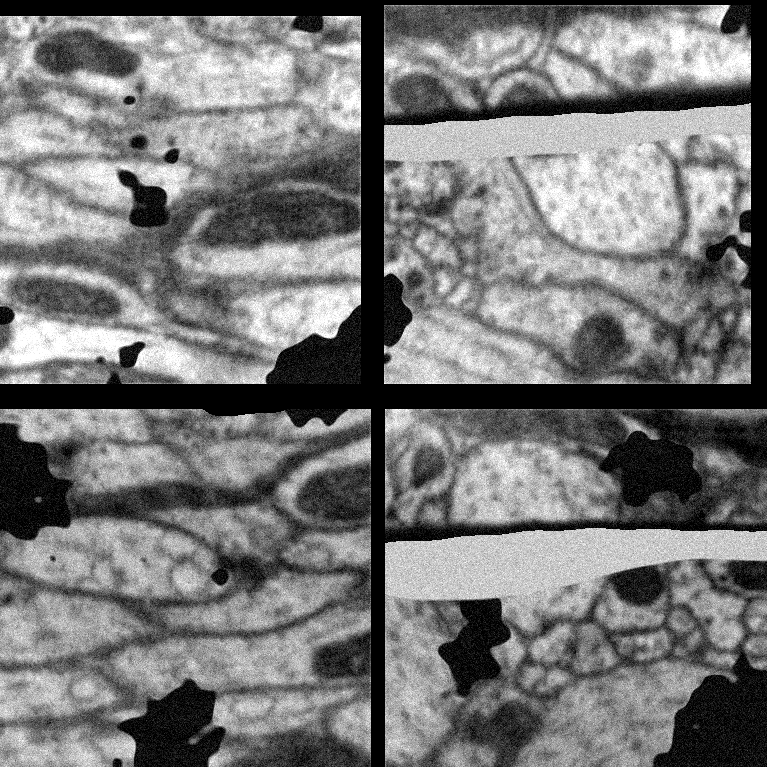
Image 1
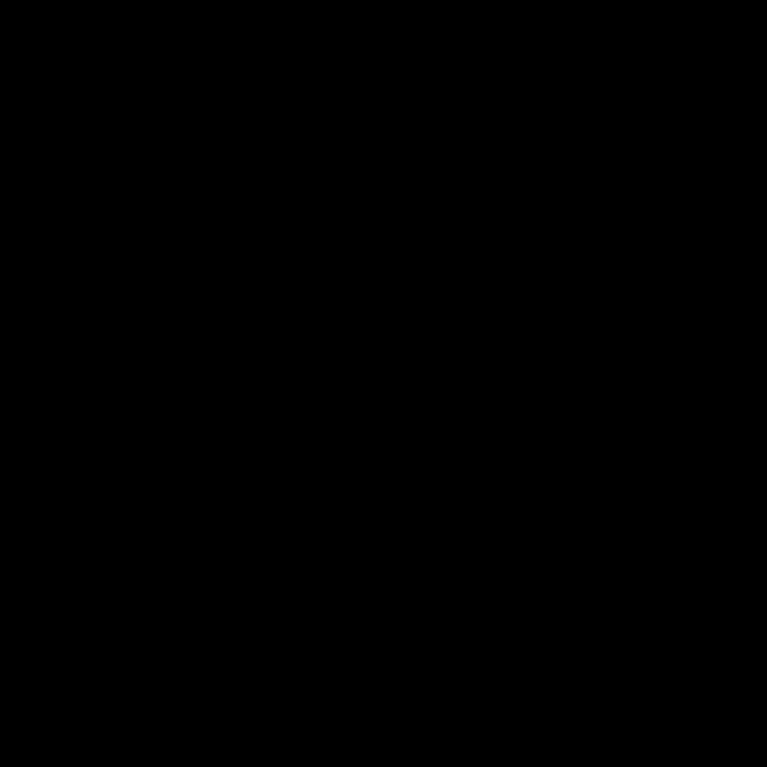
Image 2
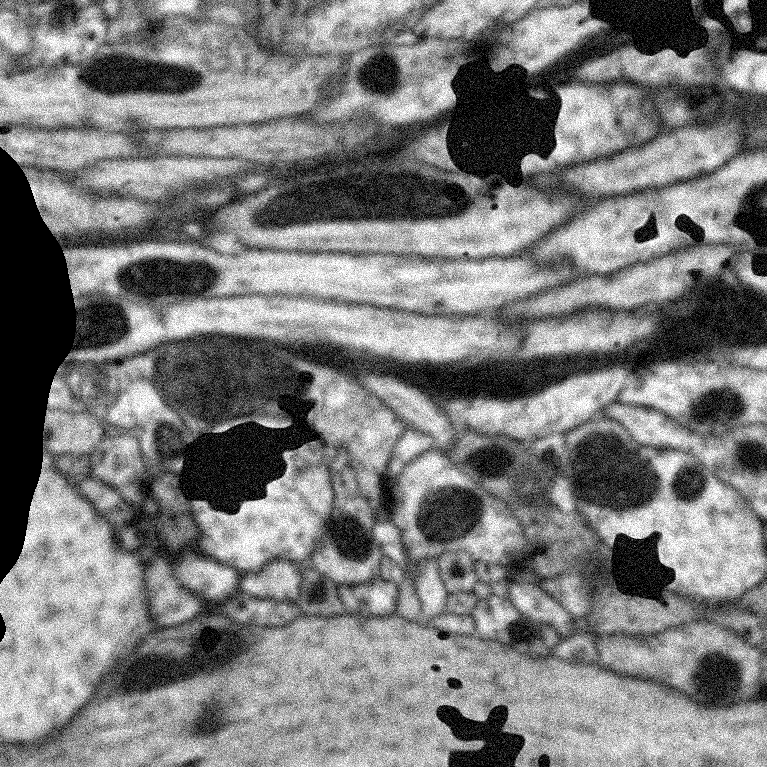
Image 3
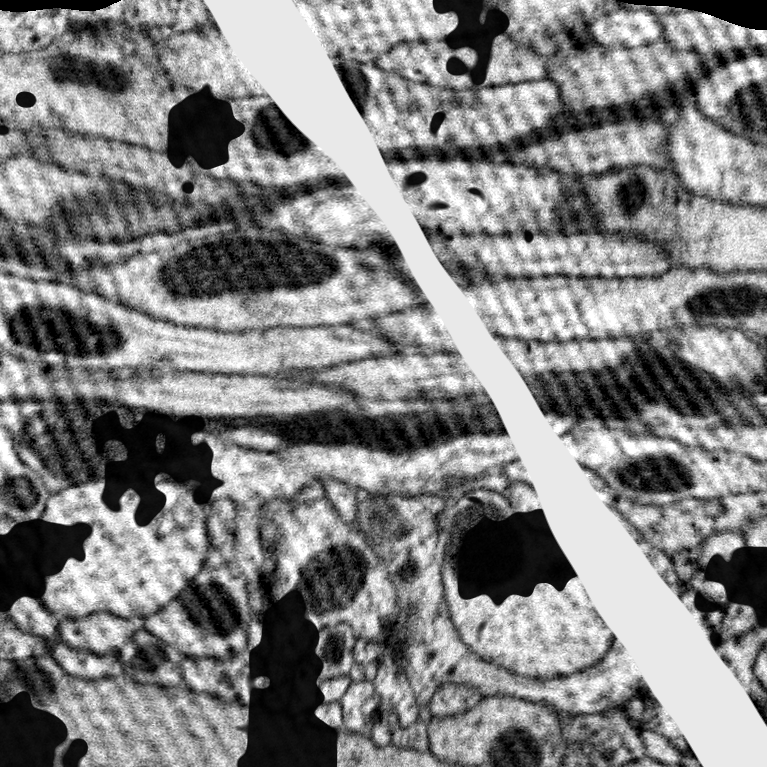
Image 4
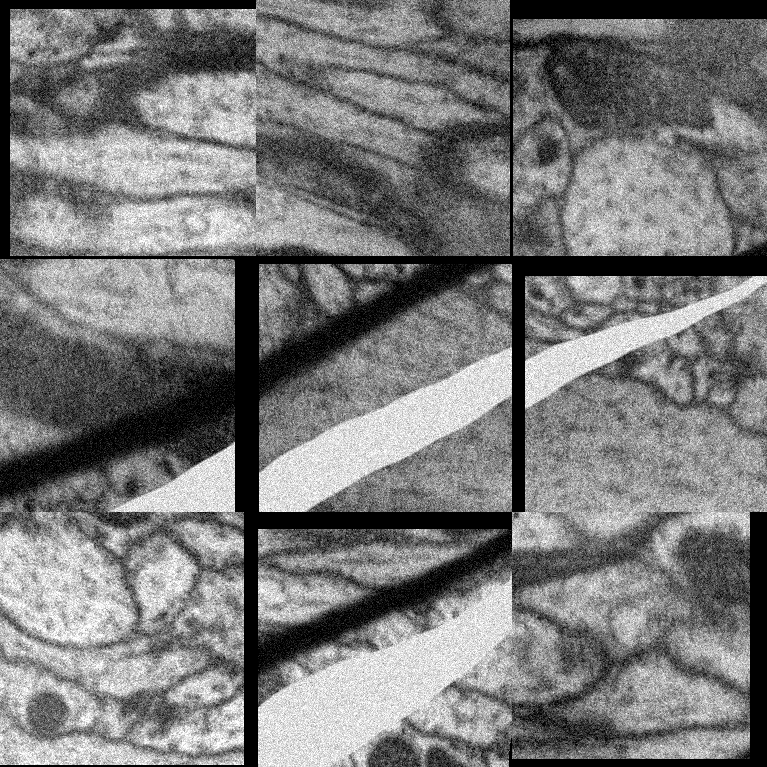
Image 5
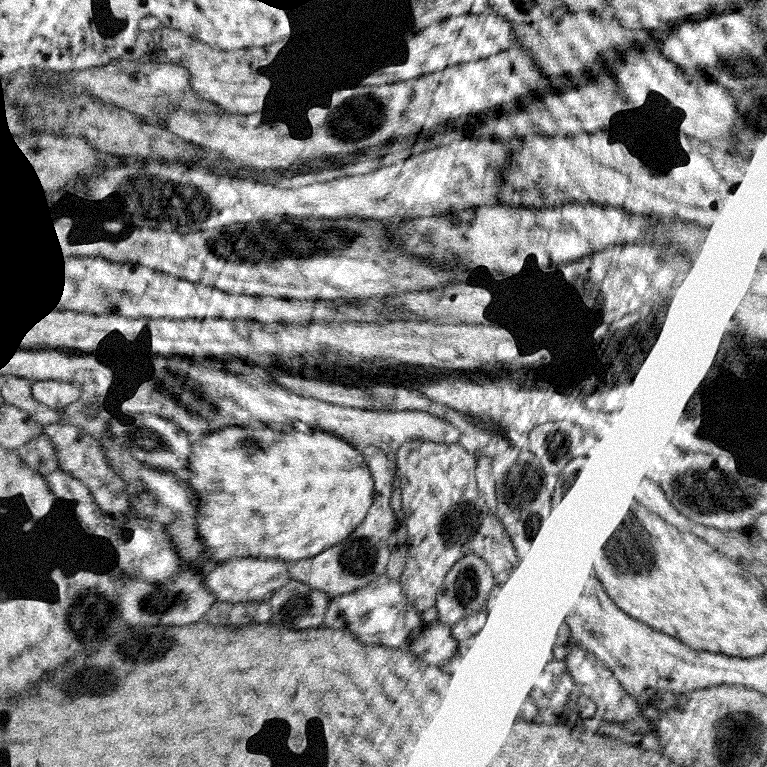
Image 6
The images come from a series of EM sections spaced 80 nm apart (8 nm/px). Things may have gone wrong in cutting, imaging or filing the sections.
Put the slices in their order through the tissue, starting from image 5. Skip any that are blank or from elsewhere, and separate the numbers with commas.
5, 1, 3, 4, 6

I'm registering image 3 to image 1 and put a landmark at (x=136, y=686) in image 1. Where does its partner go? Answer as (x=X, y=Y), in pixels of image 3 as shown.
(x=602, y=256)

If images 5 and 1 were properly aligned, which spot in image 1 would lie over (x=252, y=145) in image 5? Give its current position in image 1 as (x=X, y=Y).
(x=149, y=600)

